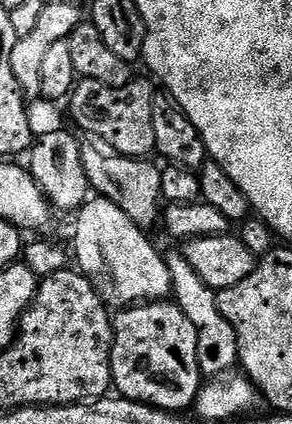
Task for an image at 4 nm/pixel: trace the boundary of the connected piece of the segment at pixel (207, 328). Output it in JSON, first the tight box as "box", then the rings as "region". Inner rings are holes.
{"box":[166,253,239,381],"region":[[[181,253],[168,254],[166,260],[171,274],[173,302],[183,310],[185,317],[189,317],[189,321],[193,321],[193,329],[197,329],[197,361],[200,376],[214,381],[234,372],[239,361],[237,333],[233,333],[233,325],[229,325],[229,321],[225,321],[225,317],[219,312],[219,300],[215,288],[205,285],[205,281],[197,277],[197,273]]]}

